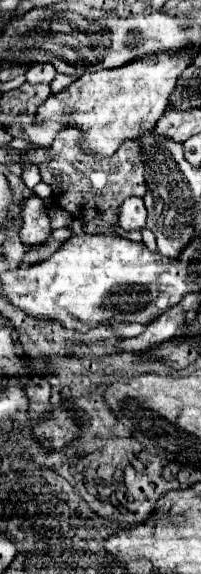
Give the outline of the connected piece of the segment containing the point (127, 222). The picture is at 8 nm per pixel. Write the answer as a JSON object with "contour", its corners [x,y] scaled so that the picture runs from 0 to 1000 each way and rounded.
{"contour":[[[687,341],[627,345],[597,355],[597,369],[587,369],[587,387],[617,401],[667,401],[667,397],[706,397],[726,390],[726,362],[716,362],[716,348]]]}

